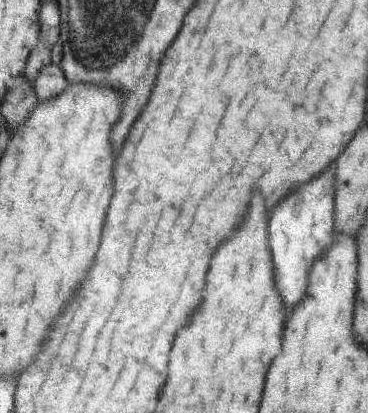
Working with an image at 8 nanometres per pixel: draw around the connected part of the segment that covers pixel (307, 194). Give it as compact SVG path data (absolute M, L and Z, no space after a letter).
M330 166L308 185L299 187L274 210L268 224L268 240L272 250L272 260L276 268L276 284L286 302L286 308L292 310L306 296L308 277L314 261L326 254L333 244L333 208L335 195L334 166Z

